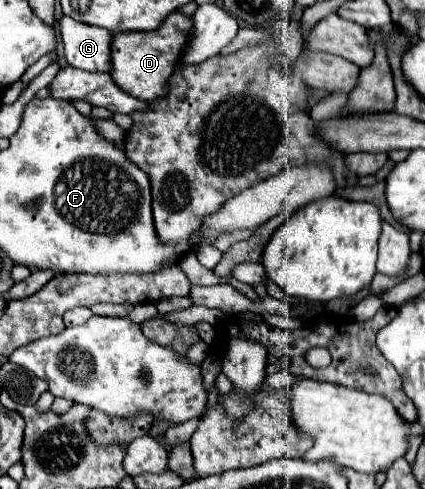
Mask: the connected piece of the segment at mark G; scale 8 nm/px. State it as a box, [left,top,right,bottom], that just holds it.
[59,17,113,73]

